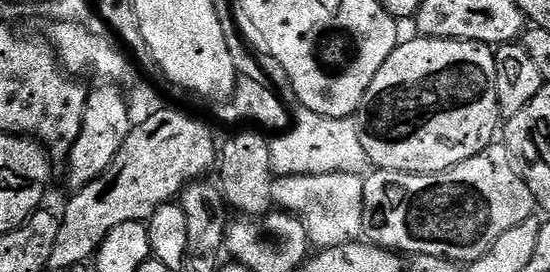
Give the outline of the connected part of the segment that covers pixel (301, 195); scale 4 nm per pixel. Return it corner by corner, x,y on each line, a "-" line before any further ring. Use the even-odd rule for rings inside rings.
349,173
285,175
273,182
272,204
299,219
308,240
316,248
358,243
363,233
363,179

